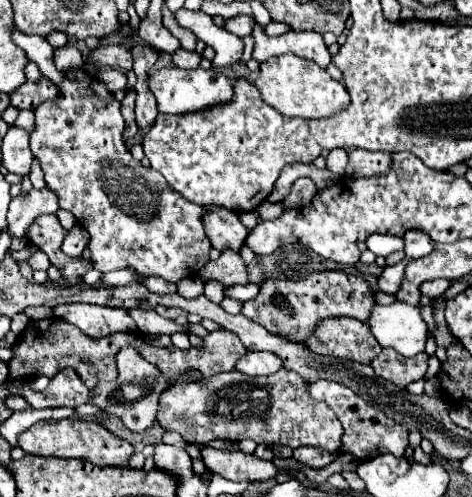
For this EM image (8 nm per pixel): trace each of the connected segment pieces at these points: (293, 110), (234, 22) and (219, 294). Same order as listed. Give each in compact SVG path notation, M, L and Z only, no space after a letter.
M294 53L270 57L260 63L258 79L254 81L256 89L260 91L262 99L274 107L276 111L290 115L290 117L304 117L304 119L320 119L340 109L348 107L348 91L340 81L334 81L326 69L318 67L314 61L302 59Z
M238 15L238 17L232 17L232 19L224 21L224 29L234 33L234 35L238 35L238 37L250 35L252 33L252 25L254 25L254 19L248 17L248 15Z
M208 281L208 283L206 283L206 291L204 291L204 295L206 295L212 303L220 305L222 299L224 299L224 289L222 289L220 283L216 283L216 281Z

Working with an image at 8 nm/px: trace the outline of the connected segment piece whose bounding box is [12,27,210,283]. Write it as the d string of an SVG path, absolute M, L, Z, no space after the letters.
M14 27L14 29L12 29L12 41L14 41L20 49L24 49L24 53L28 55L30 61L34 61L34 63L38 65L42 77L50 79L50 81L58 87L58 91L60 91L60 97L58 97L58 99L54 99L54 101L44 101L42 105L36 107L36 111L34 111L34 113L36 113L36 127L34 127L34 131L30 133L30 151L32 151L32 155L40 161L40 169L44 171L44 181L46 181L48 189L54 191L54 193L58 195L58 205L60 205L60 209L70 211L70 213L78 219L78 223L90 233L90 243L88 243L88 247L90 247L90 253L92 253L94 269L100 271L100 273L114 271L114 269L132 269L132 271L136 271L136 273L138 273L140 277L144 277L144 279L146 279L146 277L162 277L162 279L166 279L166 281L170 281L170 283L178 283L180 279L194 277L194 275L210 261L210 257L208 257L208 253L210 253L210 239L206 237L204 223L202 223L202 217L204 217L206 209L204 209L202 205L192 205L190 201L184 201L184 199L164 181L164 177L160 177L160 173L156 173L154 169L142 167L142 163L136 161L136 159L130 155L126 143L122 141L124 119L122 119L122 113L120 113L120 101L104 87L102 81L98 81L98 79L96 79L92 73L88 73L86 69L70 69L70 71L60 71L60 69L56 69L56 67L54 67L54 47L52 47L44 37L28 37L28 35L20 33L20 31Z

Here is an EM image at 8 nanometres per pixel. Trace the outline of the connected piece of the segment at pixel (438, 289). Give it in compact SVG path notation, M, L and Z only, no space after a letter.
M432 279L432 281L426 281L424 287L422 287L422 295L428 295L428 297L436 299L436 297L440 297L450 285L452 285L450 279Z

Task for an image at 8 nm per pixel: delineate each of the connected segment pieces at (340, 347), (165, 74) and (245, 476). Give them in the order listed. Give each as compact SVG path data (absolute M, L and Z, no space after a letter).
M330 317L316 323L316 329L304 339L314 355L330 355L344 361L370 365L382 351L366 323L352 317Z
M164 67L158 71L152 71L152 75L148 77L148 85L150 91L154 93L156 101L158 101L158 111L160 113L196 113L196 111L206 111L218 105L226 105L232 101L234 95L234 85L230 79L226 79L222 73L218 73L216 69L192 69L192 71L184 71L184 69L176 69L176 67Z
M204 447L202 459L208 469L230 481L266 481L282 473L272 461L264 461L242 451L216 451Z

